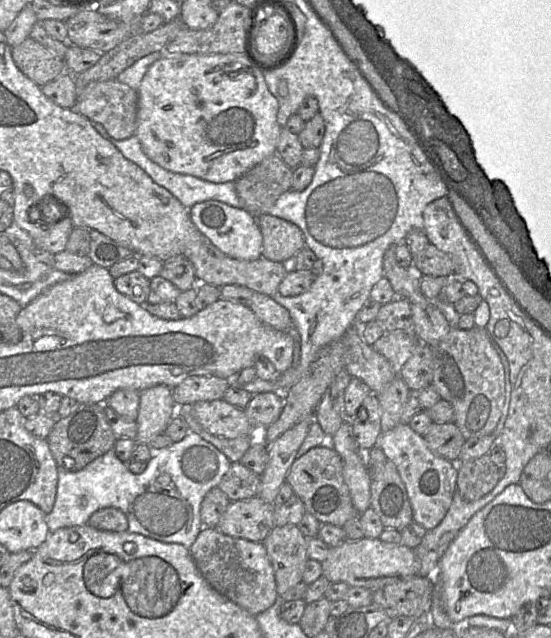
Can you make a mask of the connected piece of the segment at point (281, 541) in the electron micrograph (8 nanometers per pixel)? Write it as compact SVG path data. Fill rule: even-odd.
M297 525L274 527L262 542L272 564L279 596L302 581L308 557L308 539Z

